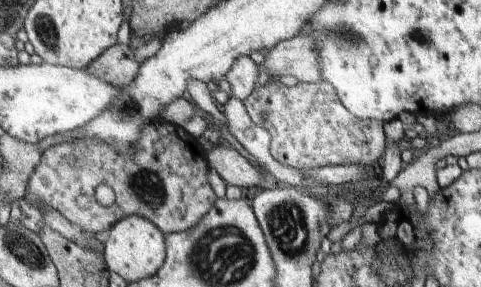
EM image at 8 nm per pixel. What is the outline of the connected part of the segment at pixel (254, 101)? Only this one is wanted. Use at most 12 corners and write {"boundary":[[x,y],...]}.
{"boundary":[[329,81],[267,84],[244,100],[271,154],[302,170],[363,165],[383,126]]}

